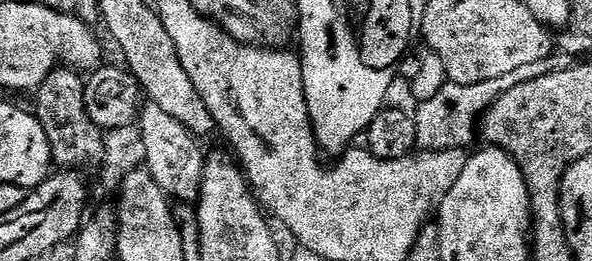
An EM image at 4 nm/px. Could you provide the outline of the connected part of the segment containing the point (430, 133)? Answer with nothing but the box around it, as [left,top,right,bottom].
[414,76,511,150]

